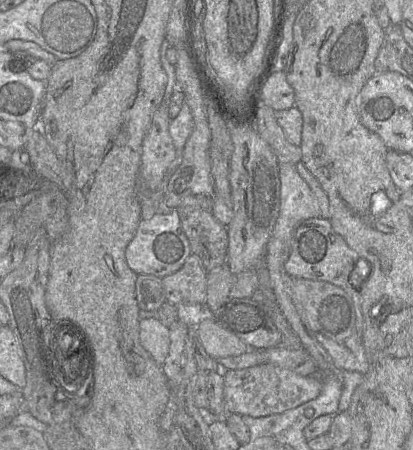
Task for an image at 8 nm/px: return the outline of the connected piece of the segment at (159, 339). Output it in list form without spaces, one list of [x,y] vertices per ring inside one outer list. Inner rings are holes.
[[[155,318],[140,319],[139,338],[142,347],[162,366],[170,346],[169,328]]]

